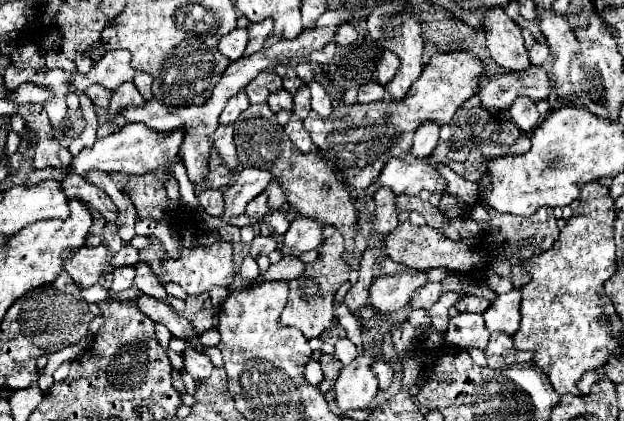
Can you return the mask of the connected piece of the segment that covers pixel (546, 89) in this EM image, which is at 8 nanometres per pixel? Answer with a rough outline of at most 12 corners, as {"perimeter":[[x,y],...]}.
{"perimeter":[[544,67],[484,77],[484,107],[508,109],[516,97],[542,101],[552,93]]}

